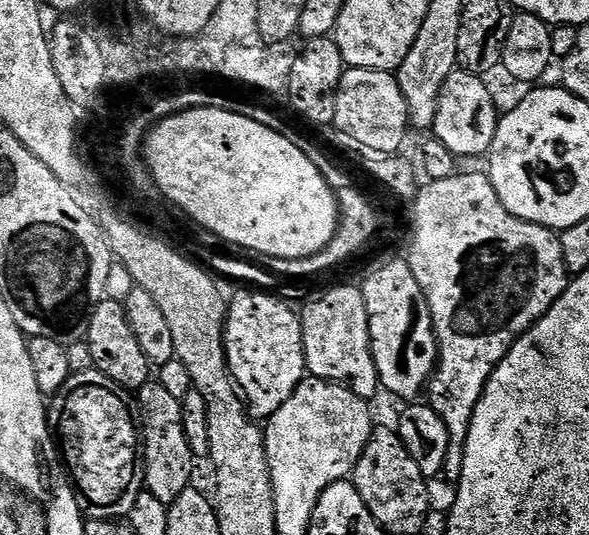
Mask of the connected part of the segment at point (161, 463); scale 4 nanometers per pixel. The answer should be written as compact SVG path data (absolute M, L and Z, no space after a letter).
M149 380L138 391L138 416L142 422L142 460L144 462L144 484L147 492L154 495L163 505L172 502L189 488L194 456L186 443L186 431L182 427L181 398L170 395L159 380Z

